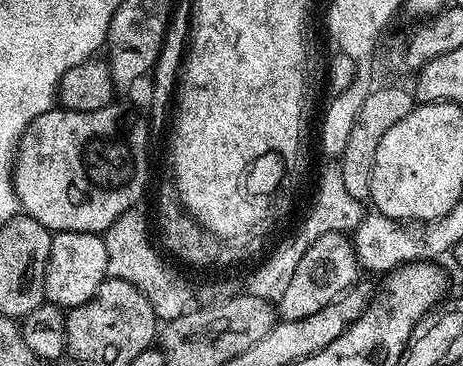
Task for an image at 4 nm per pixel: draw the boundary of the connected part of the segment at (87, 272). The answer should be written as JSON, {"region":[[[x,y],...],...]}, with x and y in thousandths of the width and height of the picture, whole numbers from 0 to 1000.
{"region":[[[125,631],[110,658],[108,708],[99,719],[99,806],[104,825],[134,844],[168,839],[197,811],[214,790],[214,779],[231,760],[231,669],[225,650],[207,631]]]}

